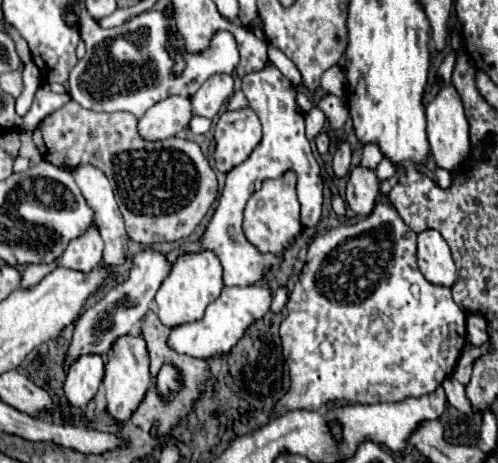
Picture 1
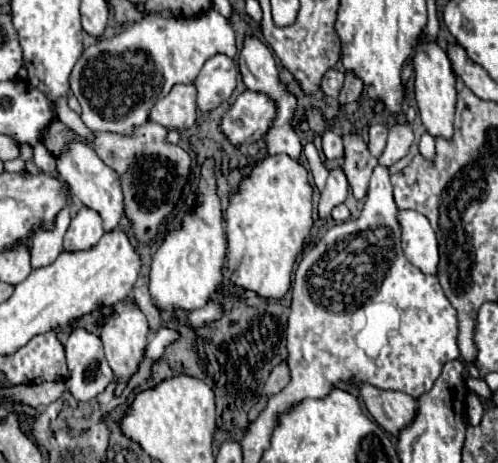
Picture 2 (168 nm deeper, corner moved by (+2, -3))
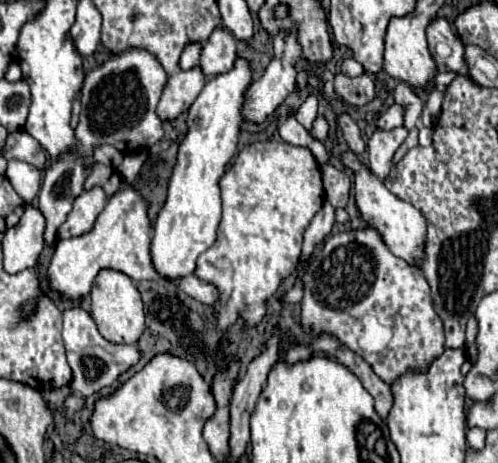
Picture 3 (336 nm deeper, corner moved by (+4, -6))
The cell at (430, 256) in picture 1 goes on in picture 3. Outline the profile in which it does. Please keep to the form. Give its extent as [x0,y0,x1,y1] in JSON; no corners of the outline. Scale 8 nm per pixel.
[341,150,427,266]

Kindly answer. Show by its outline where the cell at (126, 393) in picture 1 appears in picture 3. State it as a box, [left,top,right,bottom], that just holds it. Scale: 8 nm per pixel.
[91,270,145,344]

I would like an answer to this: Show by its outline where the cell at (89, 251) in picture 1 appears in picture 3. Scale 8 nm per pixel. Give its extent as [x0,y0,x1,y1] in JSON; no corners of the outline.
[59,190,107,238]

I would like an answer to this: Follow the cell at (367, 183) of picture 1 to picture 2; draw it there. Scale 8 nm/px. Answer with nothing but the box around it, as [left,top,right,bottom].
[341,133,377,199]

